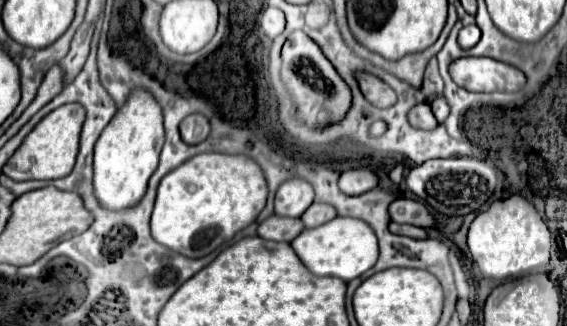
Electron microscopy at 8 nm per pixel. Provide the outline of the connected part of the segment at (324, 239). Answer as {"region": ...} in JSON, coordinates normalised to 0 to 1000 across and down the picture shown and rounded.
{"region":[[[591,663],[577,687],[566,687],[559,699],[534,706],[513,755],[520,761],[531,804],[556,840],[556,847],[594,847],[608,865],[644,840],[651,822],[665,804],[665,724],[658,699],[633,675],[616,663]]]}

